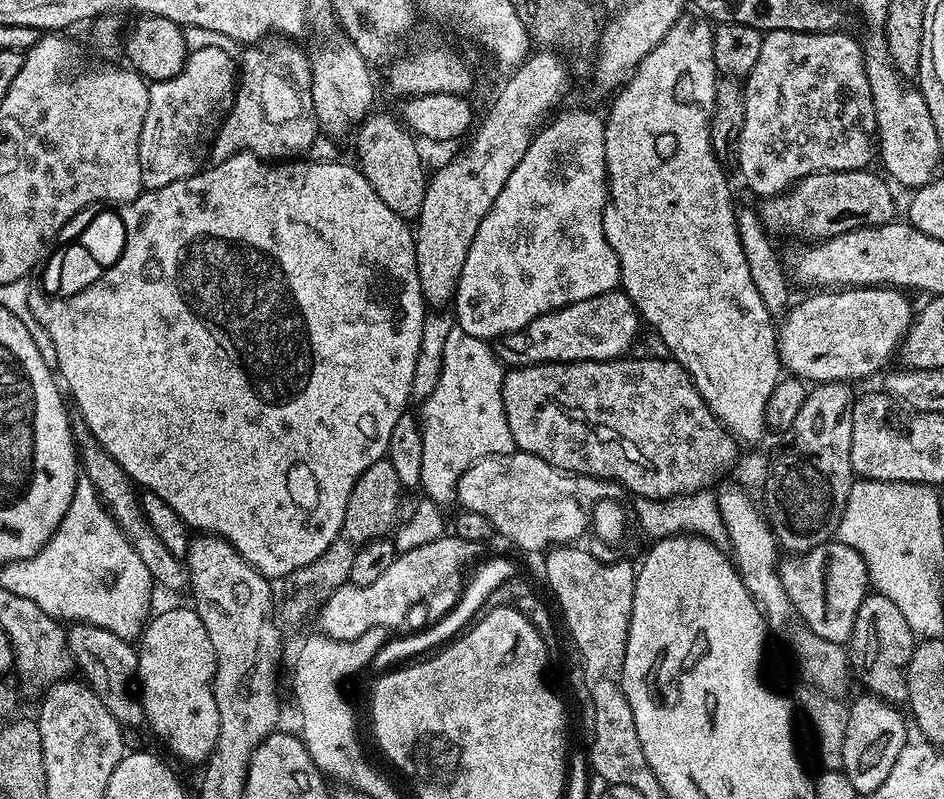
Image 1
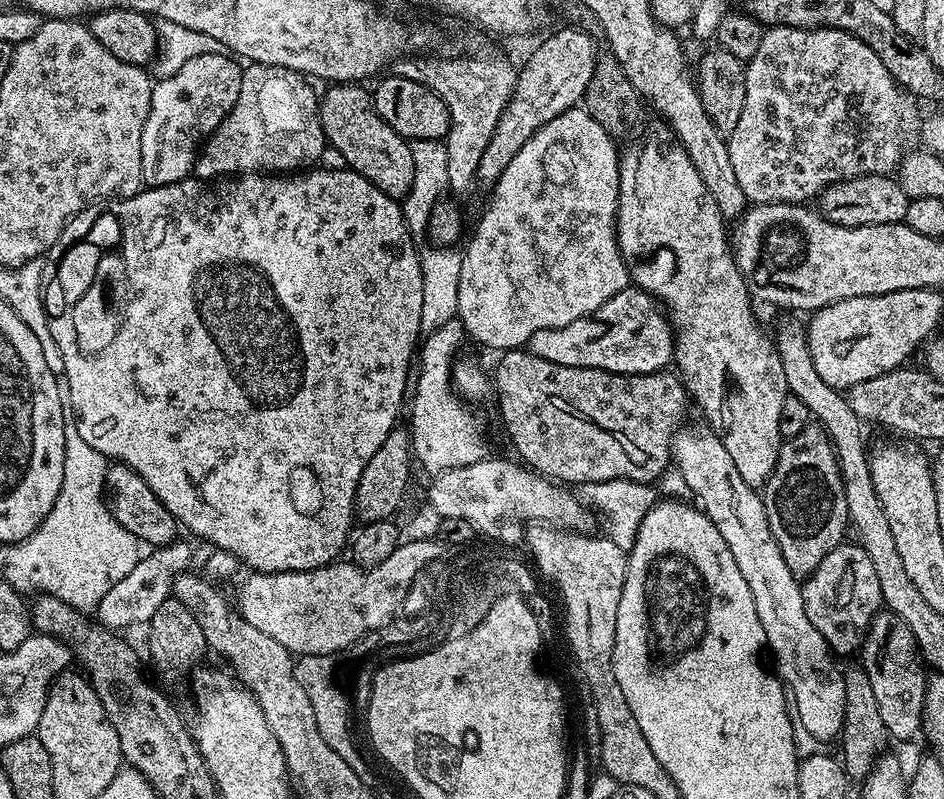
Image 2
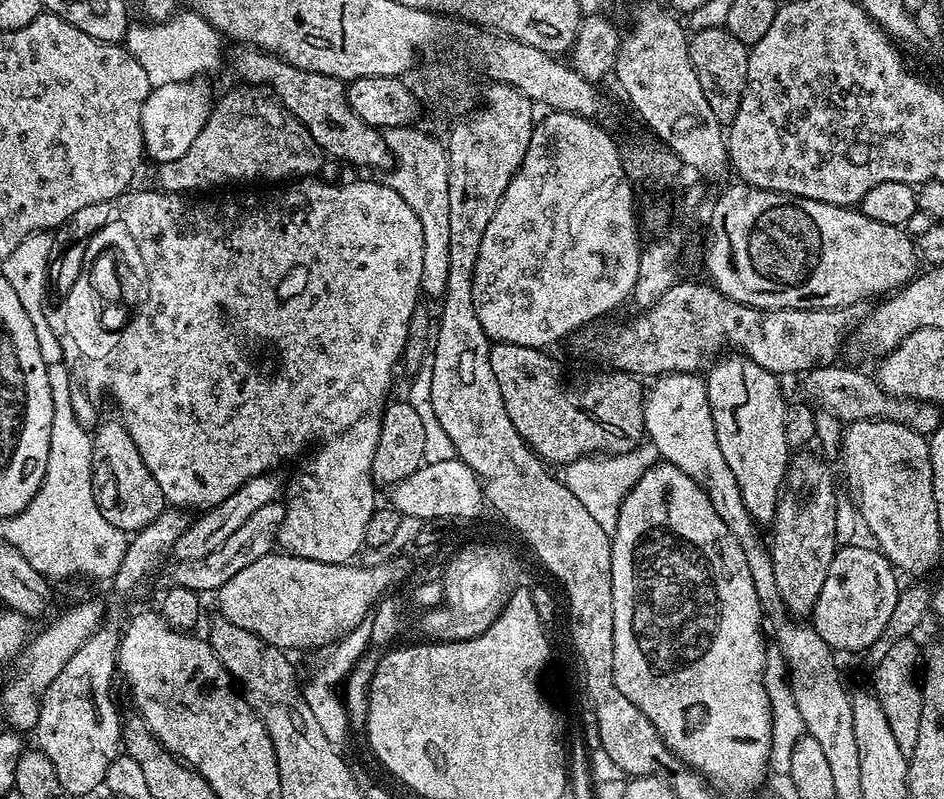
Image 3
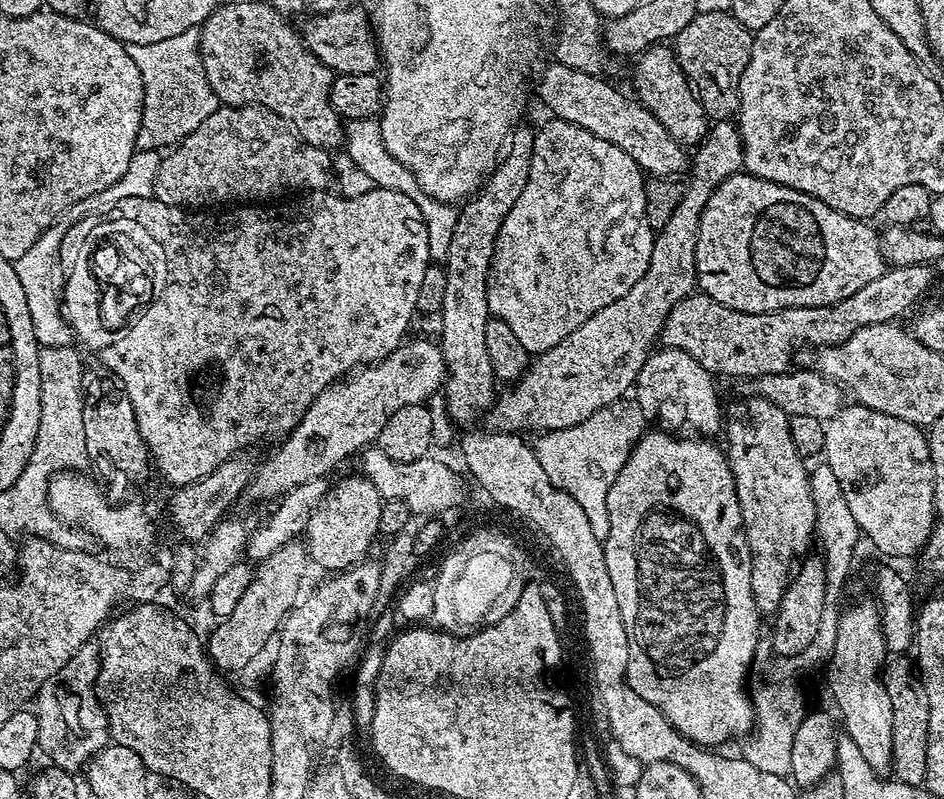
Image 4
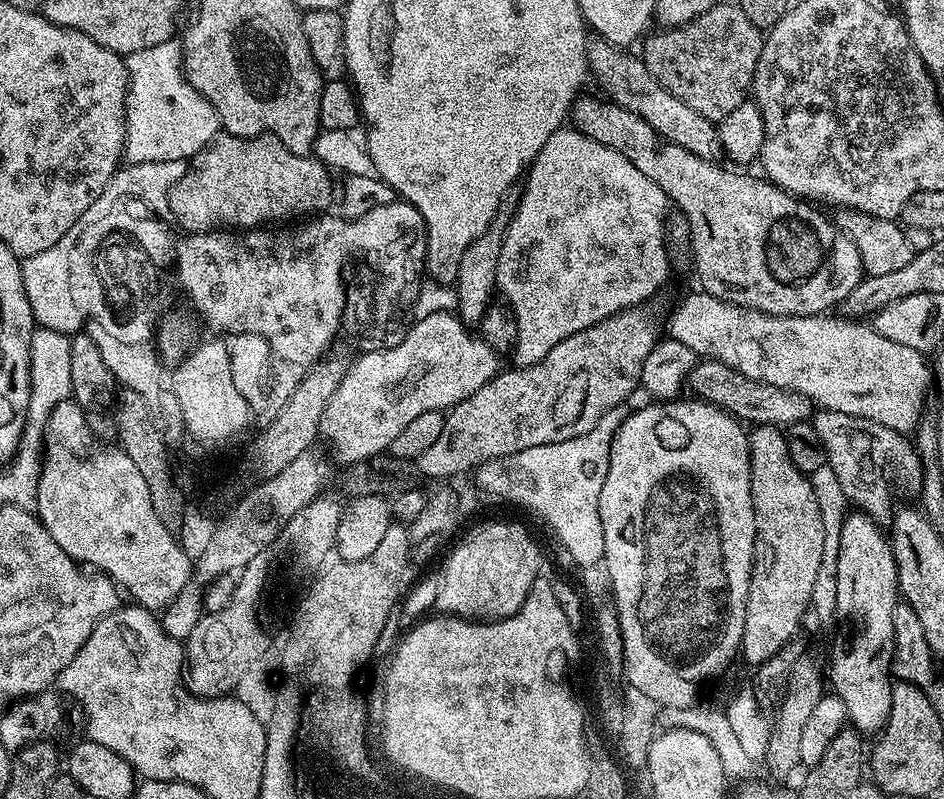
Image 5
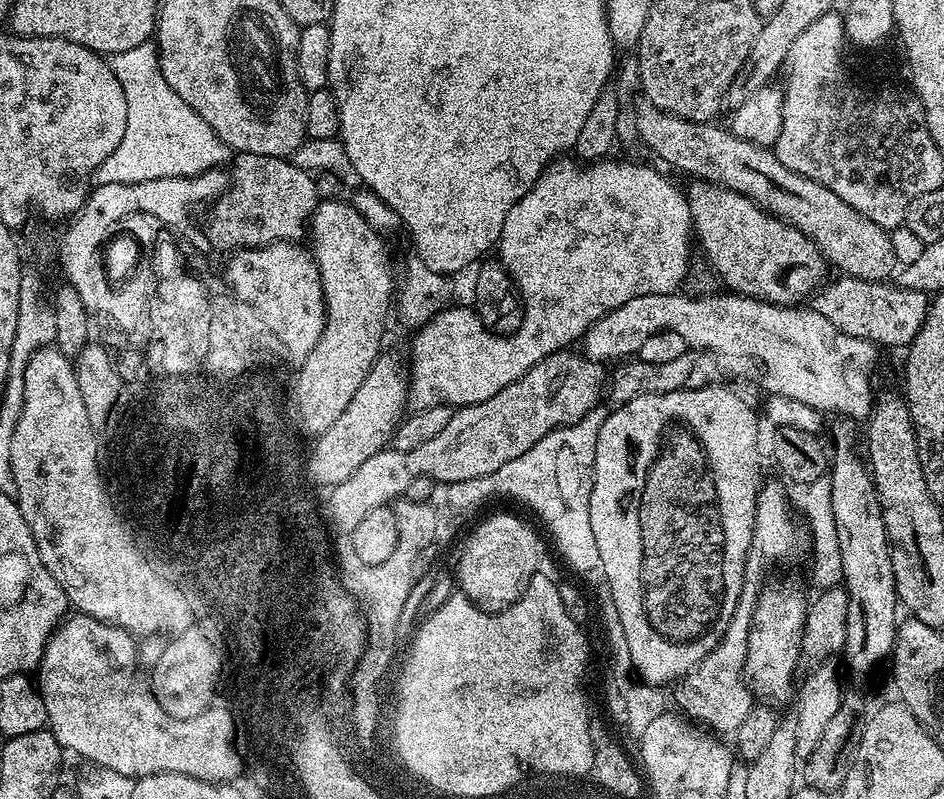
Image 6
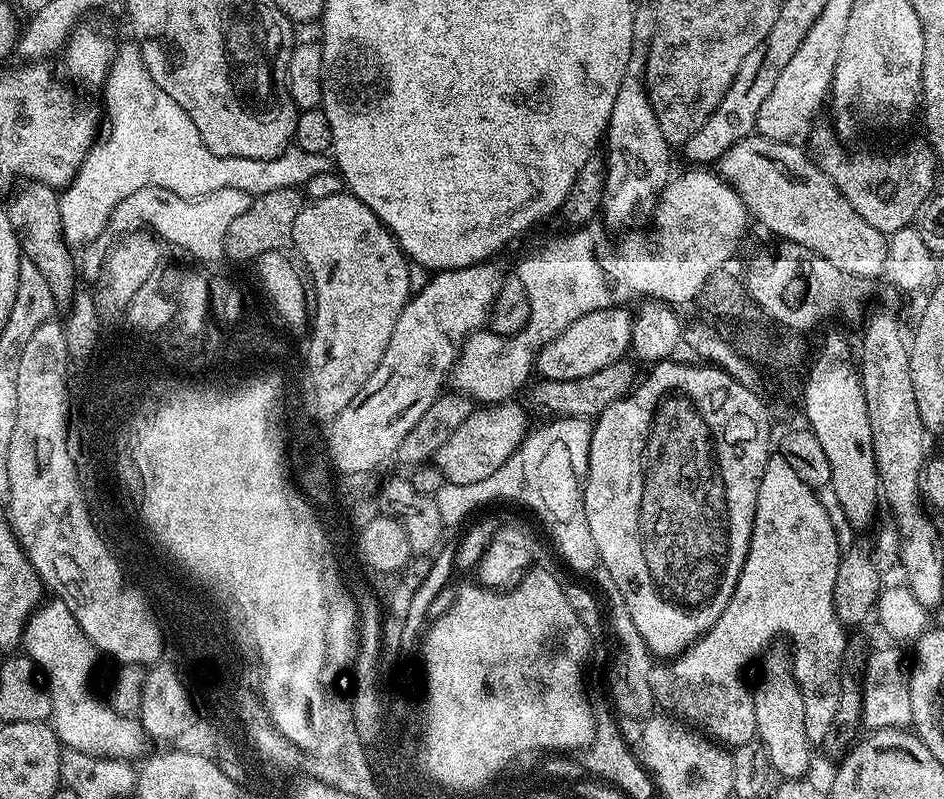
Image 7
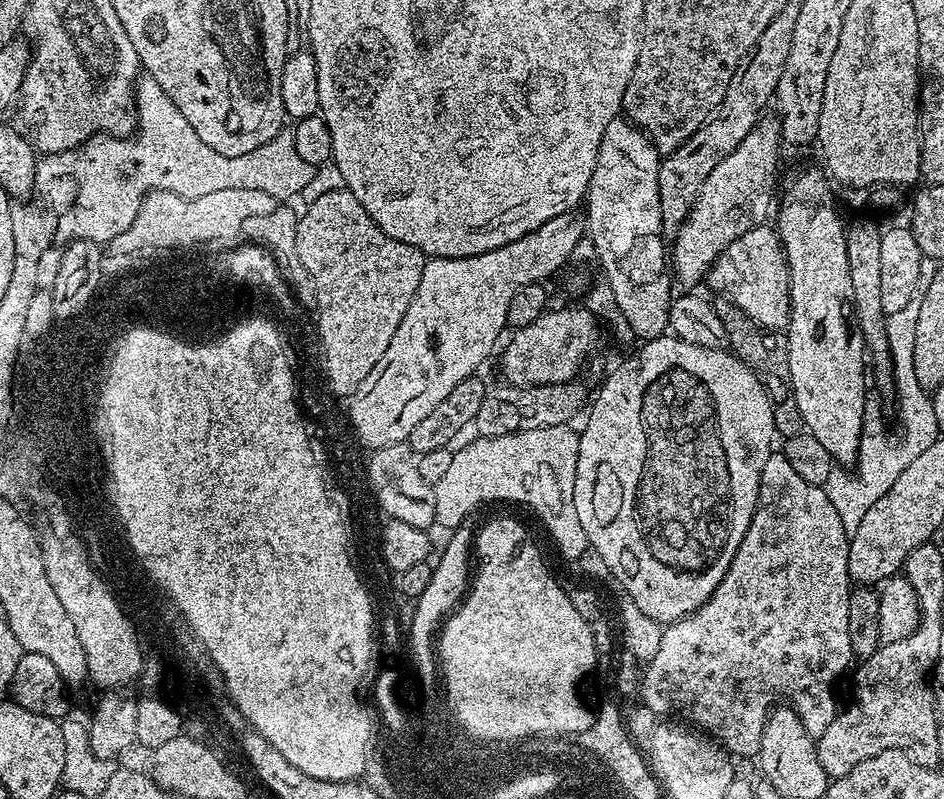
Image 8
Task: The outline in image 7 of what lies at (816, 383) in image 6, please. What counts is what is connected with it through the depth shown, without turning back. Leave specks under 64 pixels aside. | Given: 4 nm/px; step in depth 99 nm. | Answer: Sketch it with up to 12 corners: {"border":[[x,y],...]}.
{"border":[[624,306],[578,318],[536,355],[546,380],[594,374],[632,347]]}

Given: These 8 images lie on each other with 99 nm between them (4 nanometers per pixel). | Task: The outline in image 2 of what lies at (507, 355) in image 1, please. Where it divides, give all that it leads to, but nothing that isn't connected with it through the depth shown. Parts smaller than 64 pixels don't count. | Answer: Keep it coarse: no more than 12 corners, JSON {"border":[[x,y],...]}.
{"border":[[629,286],[591,316],[540,329],[546,362],[623,376],[663,372],[674,333]]}

